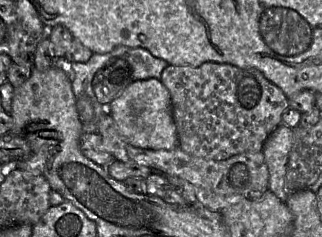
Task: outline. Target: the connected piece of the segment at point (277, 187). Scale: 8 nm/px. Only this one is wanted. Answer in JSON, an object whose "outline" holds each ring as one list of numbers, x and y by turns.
{"outline":[[282,123,271,133,262,149,269,170,269,190,284,202,289,195,285,177,292,142,292,128]]}

